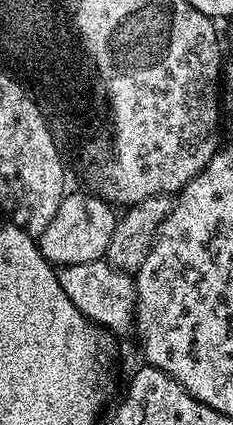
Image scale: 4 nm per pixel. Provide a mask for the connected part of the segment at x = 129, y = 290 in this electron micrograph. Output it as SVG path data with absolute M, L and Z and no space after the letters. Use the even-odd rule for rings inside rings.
M106 259L94 262L78 262L74 266L56 268L56 277L66 290L66 298L82 310L93 324L115 334L124 336L133 331L136 318L136 281L129 273L116 269ZM117 332L117 333L116 333Z

